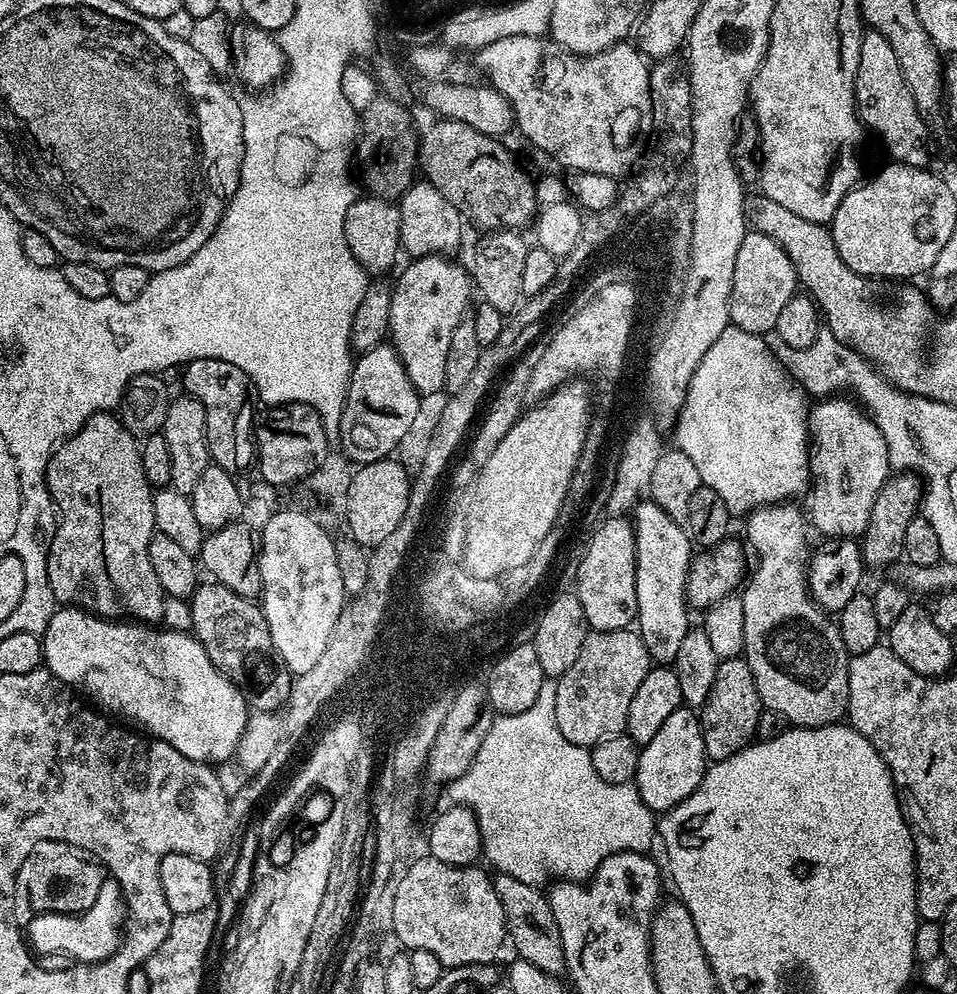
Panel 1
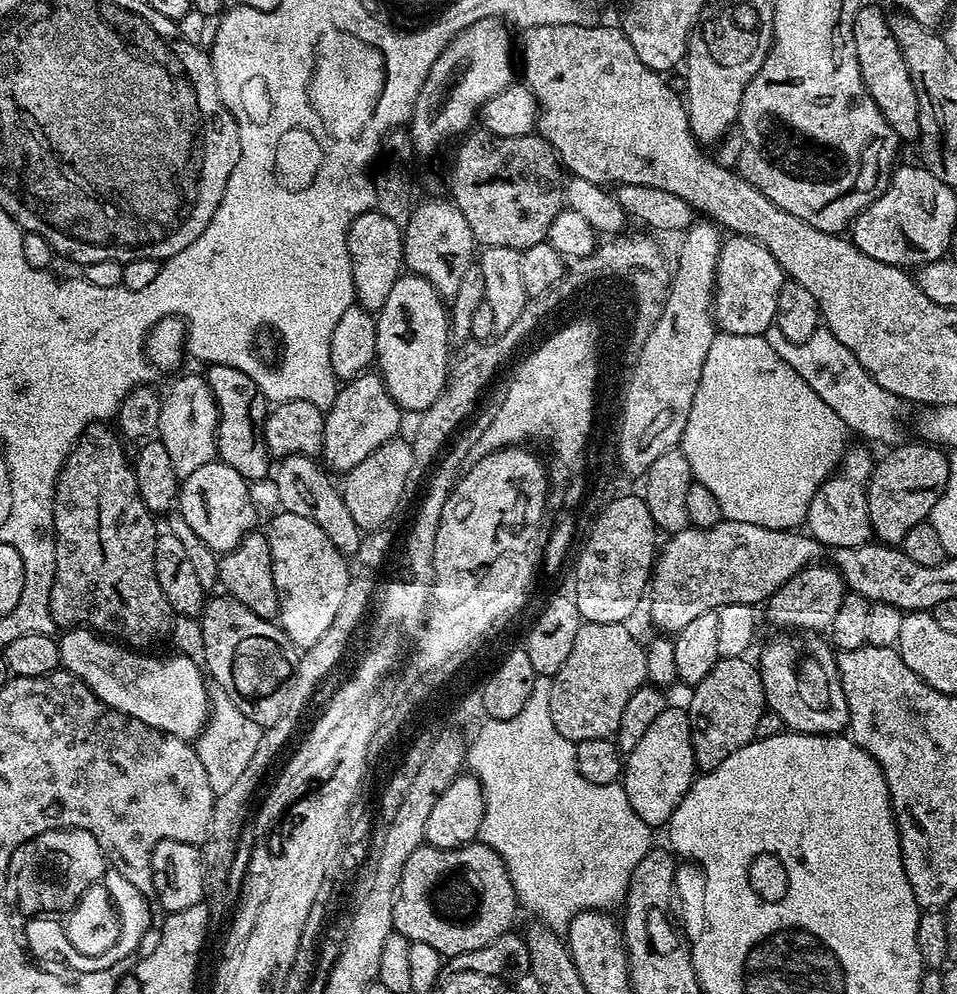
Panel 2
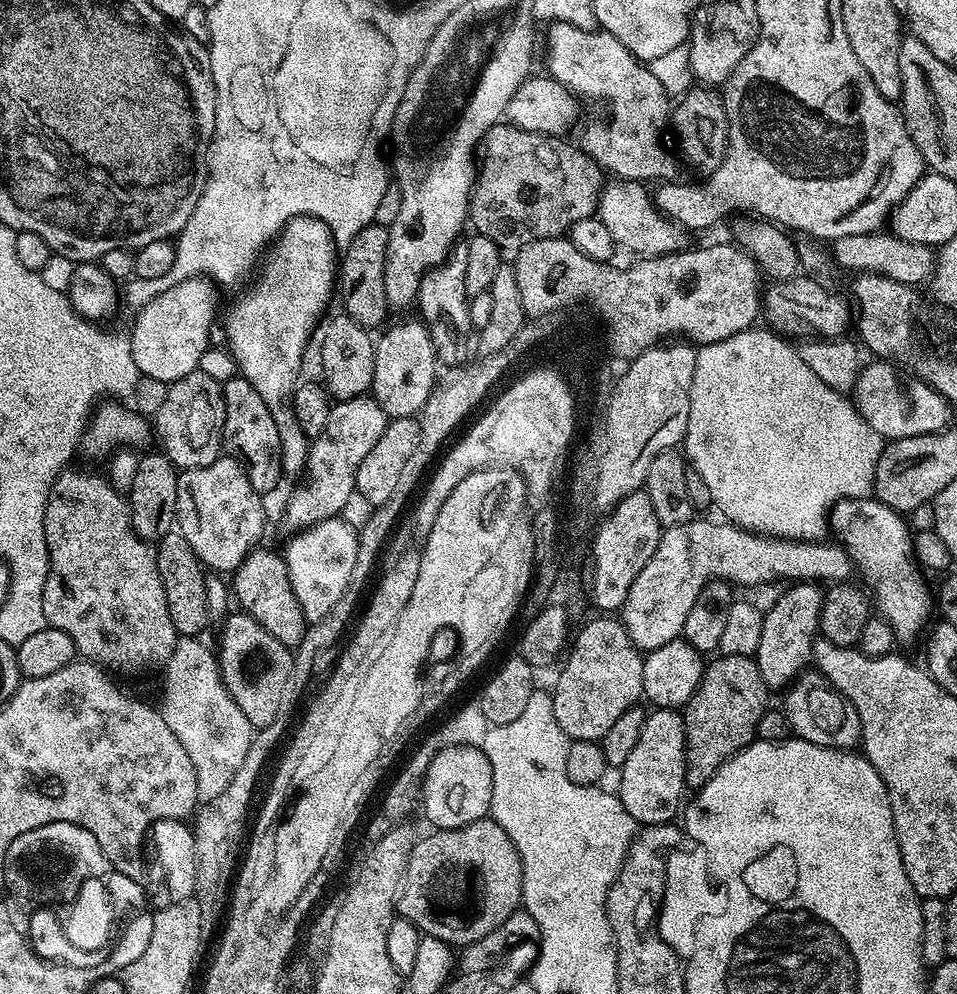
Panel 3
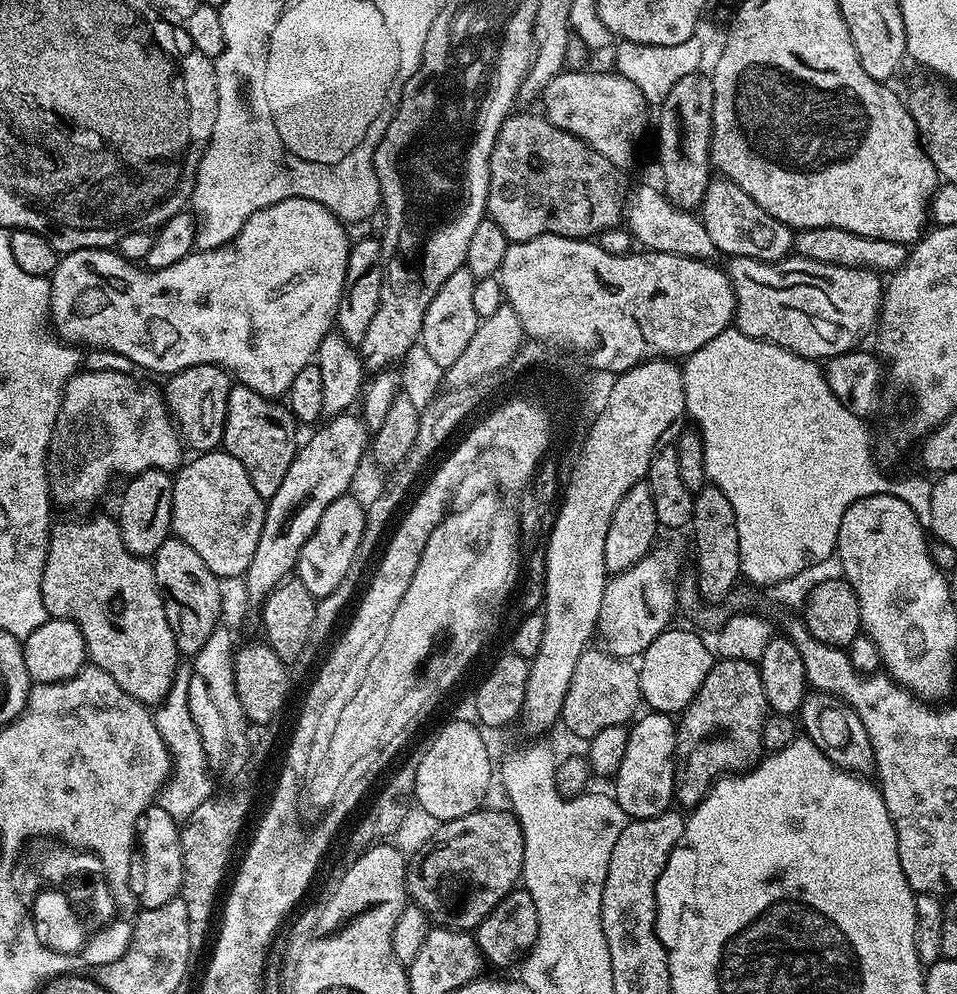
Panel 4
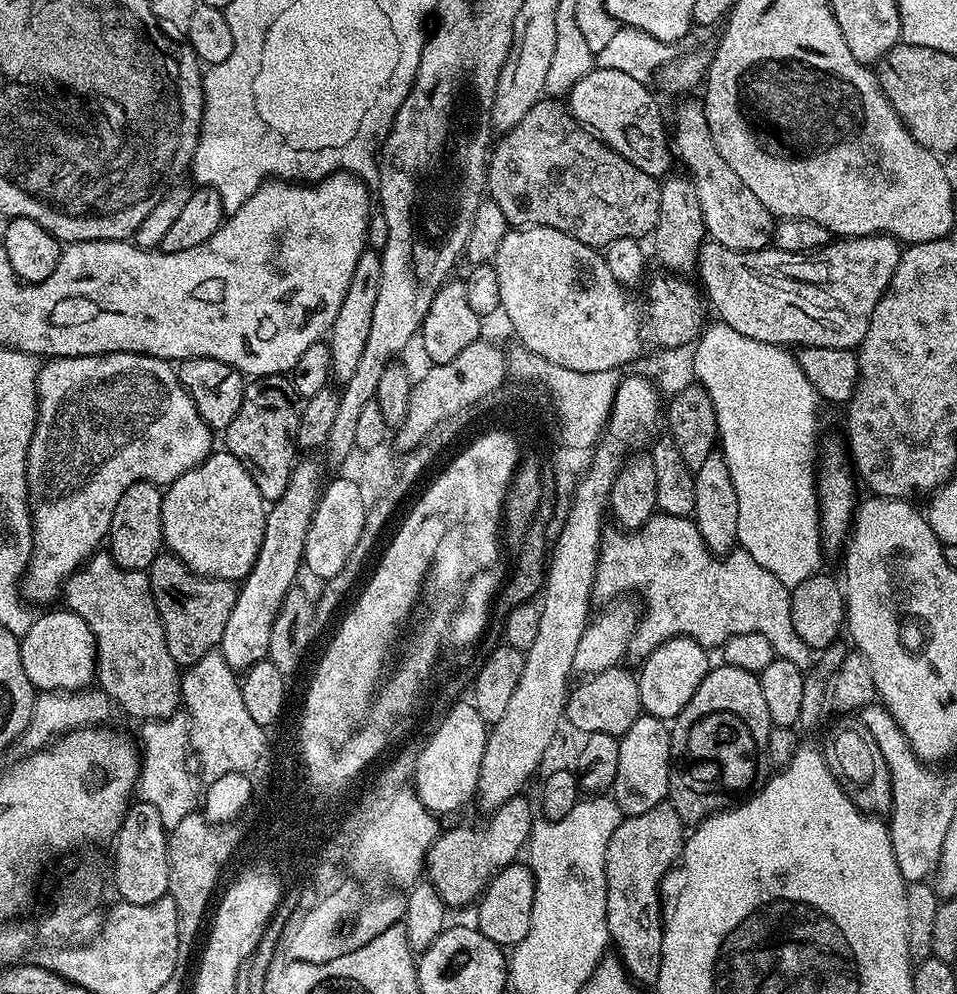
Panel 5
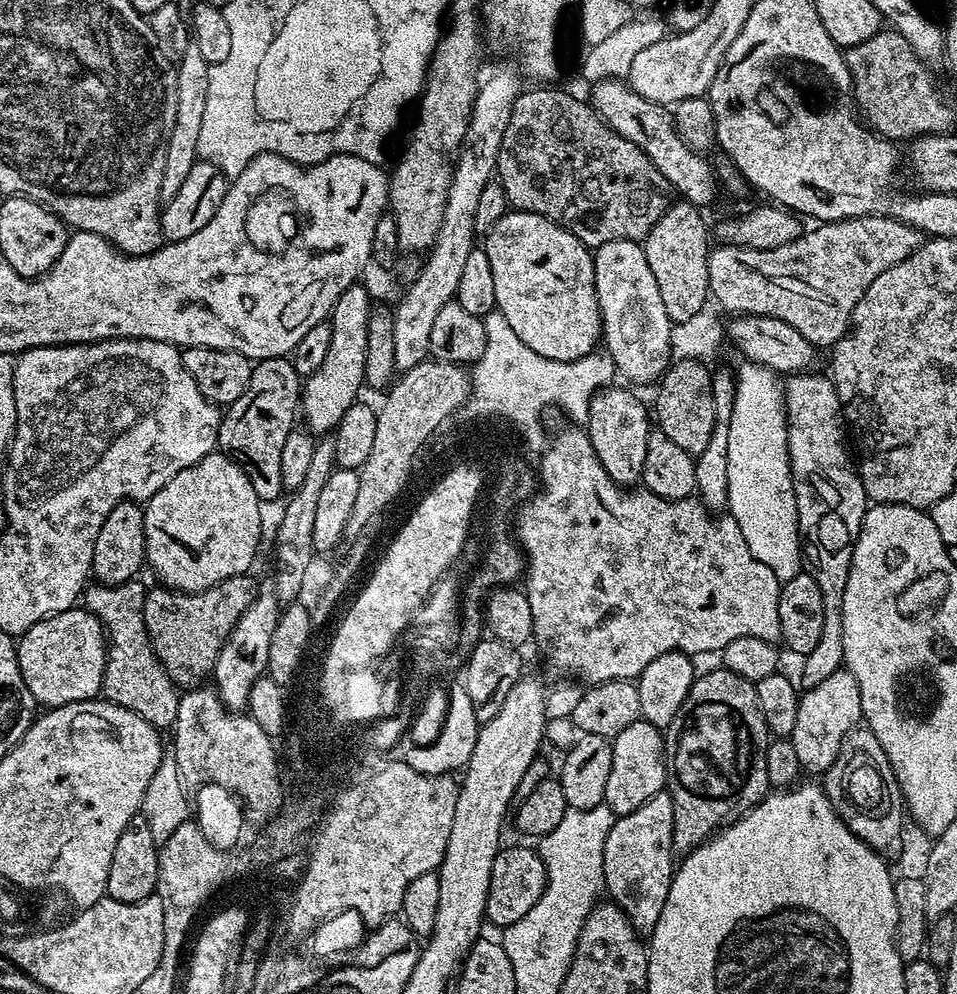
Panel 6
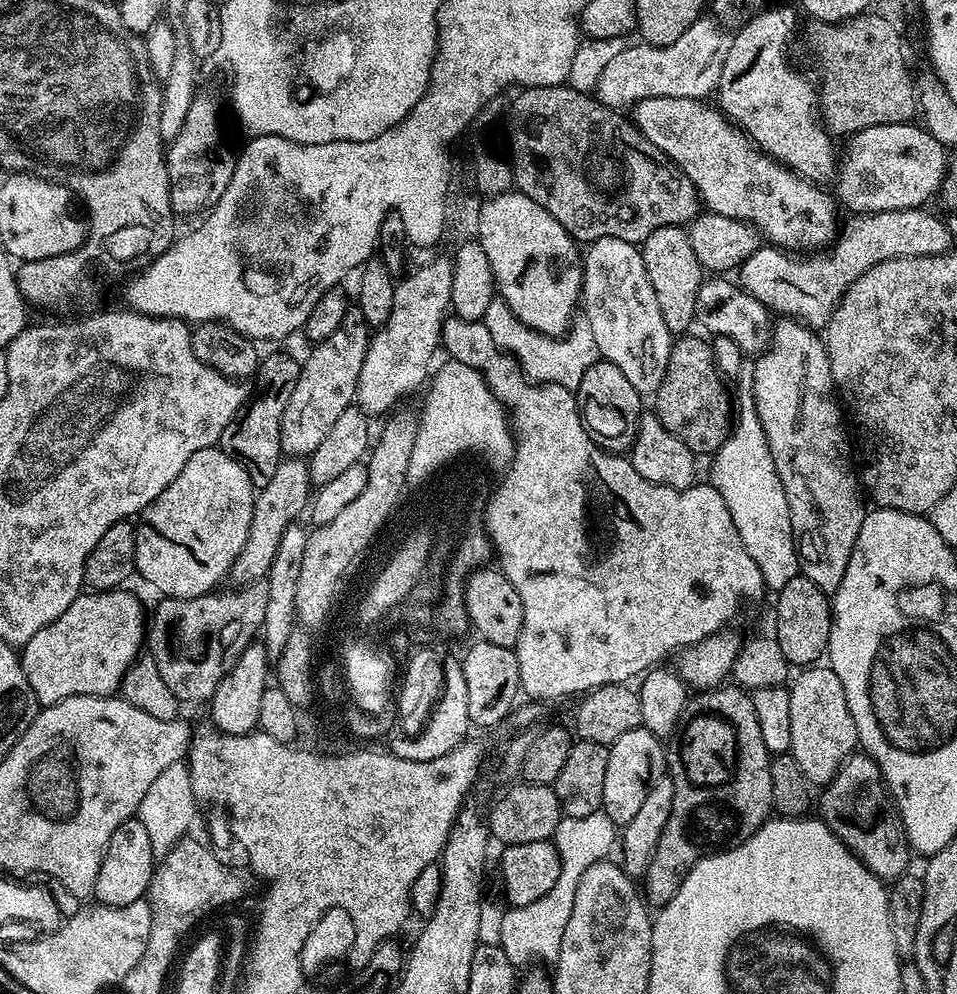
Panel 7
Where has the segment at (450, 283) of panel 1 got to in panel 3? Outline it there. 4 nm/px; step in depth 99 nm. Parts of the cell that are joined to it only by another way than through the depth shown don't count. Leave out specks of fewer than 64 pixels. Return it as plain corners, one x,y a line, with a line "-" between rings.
413,318
413,320
400,320
397,324
391,324
389,323
379,333
381,336
377,335
374,340
376,346
374,378
370,395
378,402
378,406
382,406
387,416
397,420
407,416
415,417
428,403
431,390
437,382
438,361
428,328
423,320

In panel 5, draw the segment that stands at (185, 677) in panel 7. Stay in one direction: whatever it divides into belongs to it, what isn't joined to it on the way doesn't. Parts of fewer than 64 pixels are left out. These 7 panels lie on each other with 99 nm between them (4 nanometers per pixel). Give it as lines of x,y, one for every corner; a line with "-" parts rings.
167,550
159,552
146,571
162,630
166,634
170,658
181,666
198,662
198,658
219,645
222,630
226,630
226,621
230,618
230,610
234,610
237,585
230,580
211,580
208,576
196,575

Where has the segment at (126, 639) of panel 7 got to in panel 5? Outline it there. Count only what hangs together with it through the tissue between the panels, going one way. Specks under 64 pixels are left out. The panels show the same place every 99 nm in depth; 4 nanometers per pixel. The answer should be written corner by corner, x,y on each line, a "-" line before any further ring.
59,611
37,615
26,634
19,637
22,670
40,692
79,692
87,689
96,675
96,639
78,614

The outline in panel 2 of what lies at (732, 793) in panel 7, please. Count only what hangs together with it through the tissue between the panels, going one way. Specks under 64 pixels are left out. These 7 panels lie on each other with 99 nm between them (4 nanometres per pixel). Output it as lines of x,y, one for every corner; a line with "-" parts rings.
725,656
691,692
692,701
686,704
686,711
692,727
696,767
701,773
712,772
734,750
742,750
742,746
756,739
758,718
766,711
759,667
744,656

